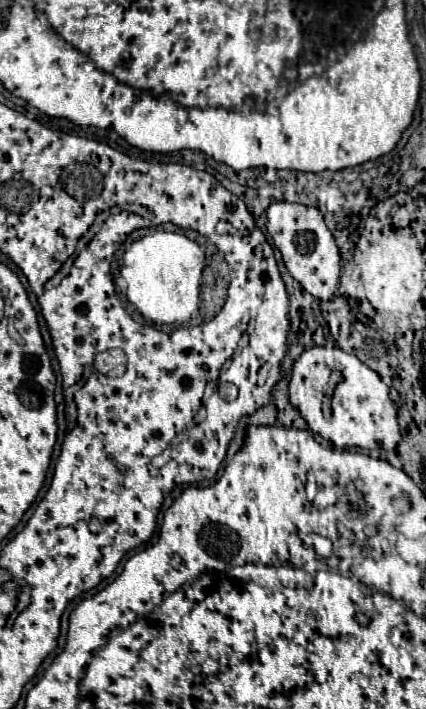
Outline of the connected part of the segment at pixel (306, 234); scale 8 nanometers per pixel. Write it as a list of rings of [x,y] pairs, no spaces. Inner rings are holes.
[[[280,201],[280,203],[272,203],[268,207],[266,215],[268,215],[266,229],[272,235],[274,245],[280,249],[284,265],[292,273],[292,277],[310,295],[314,295],[322,301],[332,299],[336,289],[338,289],[338,283],[340,283],[342,259],[340,259],[338,245],[336,245],[332,233],[328,231],[326,223],[324,223],[324,217],[322,217],[320,209]]]

